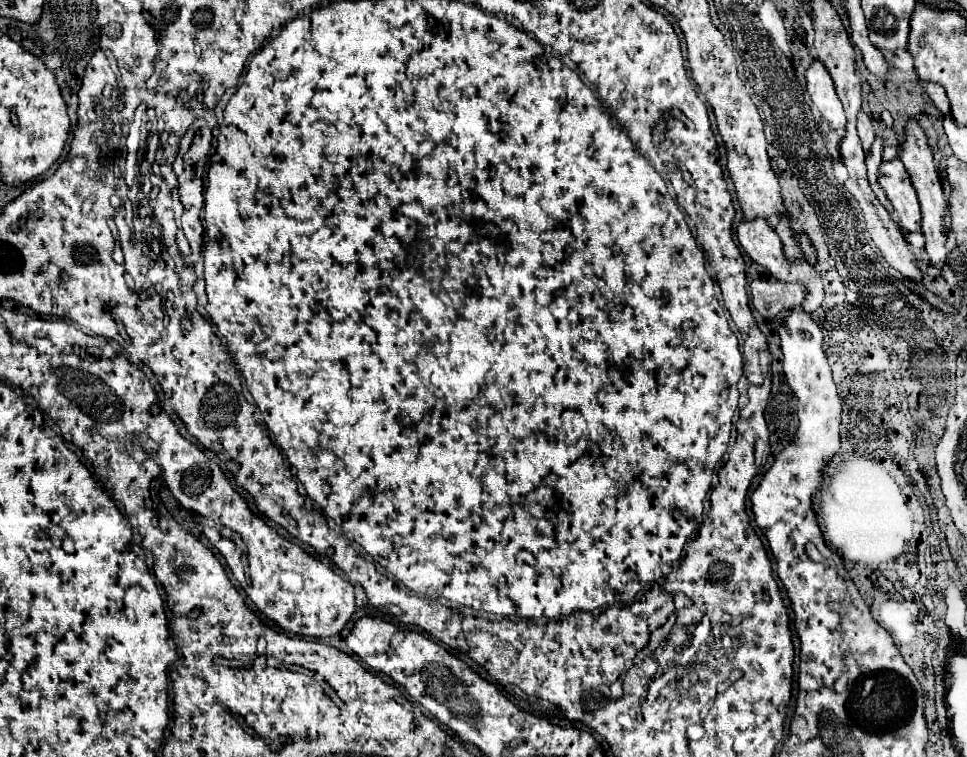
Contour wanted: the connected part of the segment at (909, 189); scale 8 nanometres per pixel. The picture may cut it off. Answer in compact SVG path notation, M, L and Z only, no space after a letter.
M898 158L882 162L878 170L878 182L894 206L902 230L920 232L920 206L904 164Z

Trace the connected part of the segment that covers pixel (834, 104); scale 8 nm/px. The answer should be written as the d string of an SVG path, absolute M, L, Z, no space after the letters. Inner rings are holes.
M814 60L810 68L806 70L806 86L812 102L818 106L820 112L826 112L826 122L834 130L844 130L846 126L846 114L838 100L838 94L834 92L834 82L830 80L830 74L826 72L824 64Z

